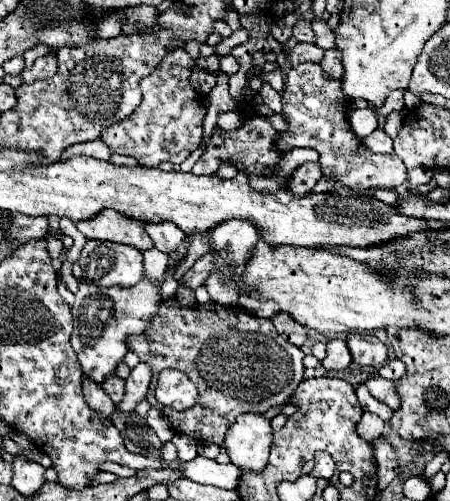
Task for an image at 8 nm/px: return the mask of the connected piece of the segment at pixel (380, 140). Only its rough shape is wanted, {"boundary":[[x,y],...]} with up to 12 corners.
{"boundary":[[382,129],[372,131],[364,145],[374,153],[392,153],[392,139]]}

